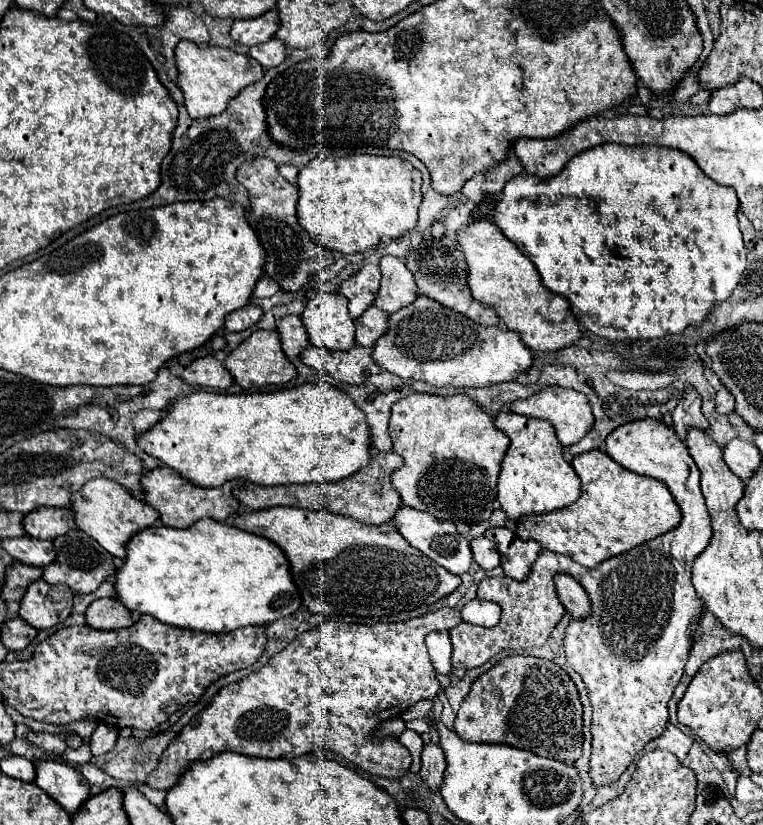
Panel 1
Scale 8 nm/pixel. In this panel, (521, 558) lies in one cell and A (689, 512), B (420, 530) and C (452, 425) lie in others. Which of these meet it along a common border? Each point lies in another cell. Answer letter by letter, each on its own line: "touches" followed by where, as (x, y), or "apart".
A: touches (528, 574)
B: apart
C: touches (495, 526)

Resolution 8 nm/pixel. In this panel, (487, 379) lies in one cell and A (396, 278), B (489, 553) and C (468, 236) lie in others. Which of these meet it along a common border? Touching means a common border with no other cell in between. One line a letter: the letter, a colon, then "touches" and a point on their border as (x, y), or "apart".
A: touches (404, 306)
B: apart
C: touches (520, 337)

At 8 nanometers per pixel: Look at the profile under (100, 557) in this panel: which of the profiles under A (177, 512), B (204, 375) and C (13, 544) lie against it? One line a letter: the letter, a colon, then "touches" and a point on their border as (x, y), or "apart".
A: apart
B: apart
C: touches (56, 554)

